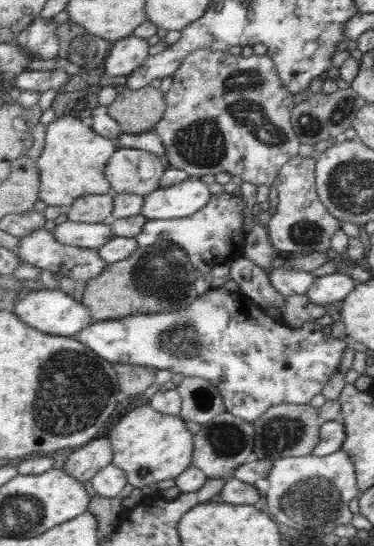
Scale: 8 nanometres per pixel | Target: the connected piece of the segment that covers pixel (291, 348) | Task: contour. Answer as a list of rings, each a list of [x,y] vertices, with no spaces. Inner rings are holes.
[[[211,288],[188,307],[94,321],[76,338],[92,347],[98,355],[114,363],[154,366],[158,371],[168,370],[185,377],[208,379],[223,393],[228,412],[254,423],[271,407],[277,405],[309,405],[340,372],[348,343],[332,336],[326,338],[322,328],[317,319],[294,328],[290,323],[283,323],[282,318],[270,317],[260,303],[256,303],[240,291],[224,292],[218,288]]]

